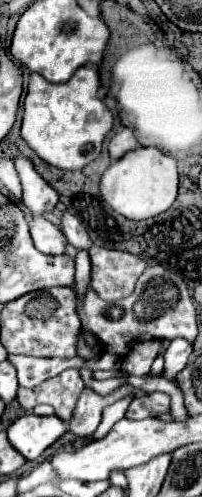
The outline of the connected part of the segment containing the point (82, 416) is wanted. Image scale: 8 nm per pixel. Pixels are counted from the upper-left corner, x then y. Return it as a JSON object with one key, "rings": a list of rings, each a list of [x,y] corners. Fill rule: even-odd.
{"rings":[[[131,385],[121,386],[121,388],[113,390],[107,396],[101,396],[92,389],[85,387],[83,392],[81,392],[81,396],[79,396],[79,400],[77,400],[77,406],[75,406],[75,412],[73,412],[71,420],[67,422],[69,432],[73,432],[75,436],[81,436],[81,438],[93,434],[95,428],[99,426],[103,408],[107,408],[109,404],[121,400],[129,392],[135,392],[137,396],[145,394],[143,390],[137,390],[137,388],[133,388]]]}

